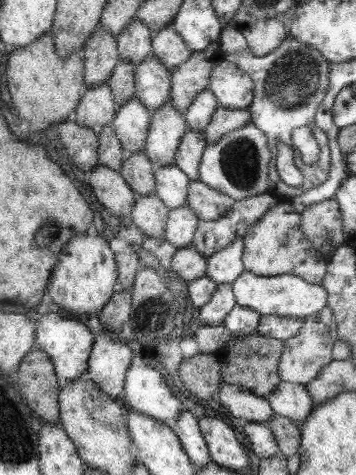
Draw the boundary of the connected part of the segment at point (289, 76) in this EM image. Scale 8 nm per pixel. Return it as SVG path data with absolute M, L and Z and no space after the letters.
M284 36L284 40L266 56L254 56L246 48L240 53L225 54L223 60L238 65L254 81L254 98L247 106L248 112L251 113L250 122L264 133L272 150L277 148L277 154L285 151L288 140L291 140L290 132L296 127L308 127L318 144L318 160L306 168L304 184L284 183L278 176L274 167L275 160L272 159L272 166L268 167L271 190L267 193L277 198L291 198L321 185L328 176L328 140L325 132L316 126L314 118L316 109L326 98L330 86L330 64L327 59L318 49L292 40L290 36Z

